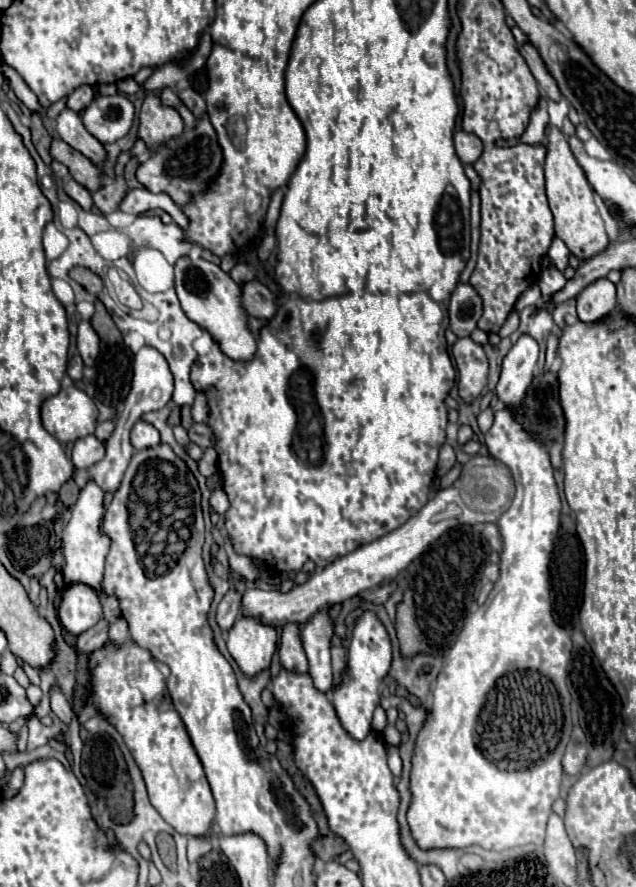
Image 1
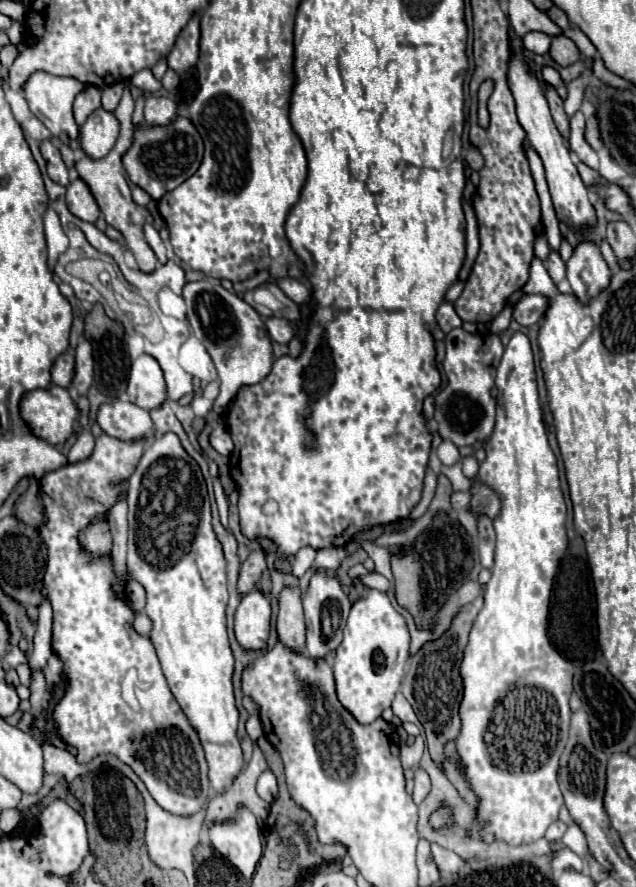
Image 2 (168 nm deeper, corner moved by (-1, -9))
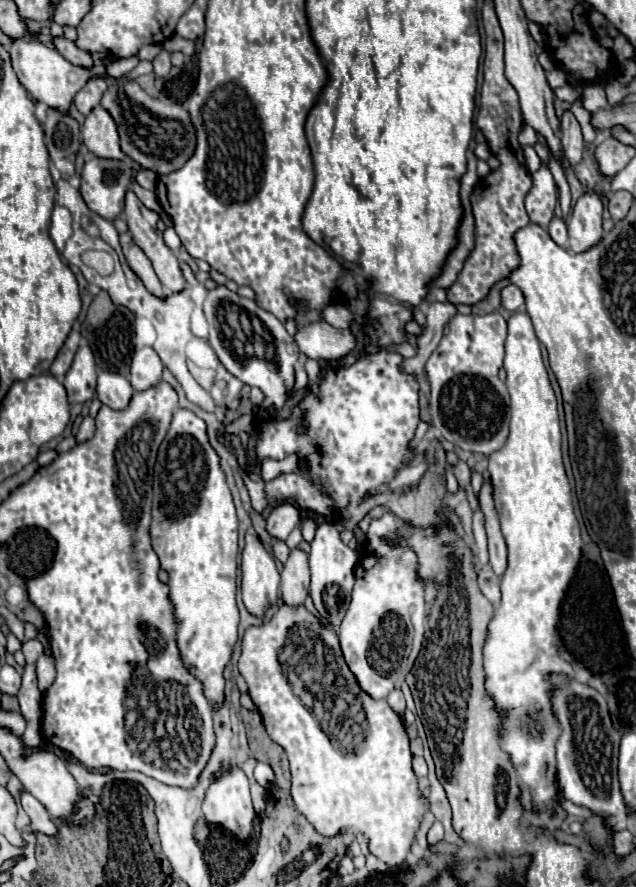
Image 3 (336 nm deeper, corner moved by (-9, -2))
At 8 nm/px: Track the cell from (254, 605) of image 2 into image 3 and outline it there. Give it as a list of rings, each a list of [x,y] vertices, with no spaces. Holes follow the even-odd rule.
[[[246,532],[246,544],[242,550],[242,600],[254,616],[264,614],[264,606],[272,604],[278,594],[280,574],[274,556],[268,552],[266,544],[254,534]]]

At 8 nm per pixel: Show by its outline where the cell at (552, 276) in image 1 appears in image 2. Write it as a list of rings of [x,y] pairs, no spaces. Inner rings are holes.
[[[550,251],[550,257],[544,263],[548,267],[548,275],[552,275],[552,281],[558,285],[562,279],[566,279],[566,271],[564,271],[564,261],[560,259],[560,255],[556,251]]]

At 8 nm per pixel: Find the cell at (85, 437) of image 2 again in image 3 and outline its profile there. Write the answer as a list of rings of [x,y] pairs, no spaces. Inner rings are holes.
[[[84,416],[82,424],[80,424],[80,430],[78,430],[78,434],[76,434],[76,440],[78,440],[78,442],[90,440],[90,438],[94,436],[94,430],[96,430],[96,426],[94,426],[94,418],[92,418],[92,416]]]

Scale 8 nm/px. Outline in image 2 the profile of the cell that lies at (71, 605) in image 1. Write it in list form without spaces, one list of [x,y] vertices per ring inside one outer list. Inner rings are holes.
[[[102,433],[102,437],[96,439],[94,453],[88,461],[66,465],[58,471],[44,475],[40,481],[40,499],[46,509],[46,523],[40,527],[40,537],[44,539],[48,547],[48,563],[46,563],[46,573],[44,573],[44,595],[50,599],[52,609],[54,609],[52,647],[56,655],[64,661],[66,679],[68,679],[68,689],[64,697],[60,699],[60,703],[54,707],[54,719],[56,719],[60,737],[68,745],[78,749],[80,763],[86,763],[100,753],[116,755],[118,759],[122,759],[134,769],[134,773],[144,781],[152,799],[164,811],[184,817],[184,815],[194,815],[196,811],[200,811],[210,793],[204,749],[198,741],[196,731],[190,727],[188,719],[184,717],[182,709],[178,707],[176,699],[172,697],[168,689],[168,683],[162,675],[160,661],[156,657],[156,651],[150,639],[134,631],[132,627],[134,611],[126,605],[124,599],[116,597],[110,589],[112,581],[116,581],[110,557],[96,559],[96,557],[84,555],[76,539],[78,531],[84,529],[96,515],[110,511],[110,507],[116,501],[116,495],[120,493],[120,489],[124,489],[124,481],[134,471],[134,465],[138,463],[140,455],[142,455],[142,443],[124,443],[116,437]],[[132,667],[138,669],[142,677],[148,677],[148,681],[154,683],[152,689],[148,691],[150,703],[144,707],[142,713],[134,713],[120,695],[120,683],[126,671]],[[166,731],[168,731],[168,743],[156,743],[160,737],[164,737]]]

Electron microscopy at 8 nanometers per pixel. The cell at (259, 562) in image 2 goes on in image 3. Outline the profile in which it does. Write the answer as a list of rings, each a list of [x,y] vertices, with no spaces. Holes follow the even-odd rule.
[[[282,502],[278,506],[272,508],[268,520],[266,520],[266,528],[270,532],[270,536],[278,538],[278,540],[286,540],[286,536],[292,532],[294,526],[298,526],[302,520],[302,512],[294,502]]]

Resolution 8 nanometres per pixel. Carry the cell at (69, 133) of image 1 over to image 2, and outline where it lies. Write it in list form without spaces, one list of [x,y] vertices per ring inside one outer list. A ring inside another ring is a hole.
[[[34,73],[28,83],[24,85],[24,93],[26,93],[26,101],[32,109],[32,113],[48,127],[48,131],[58,137],[60,141],[64,143],[70,143],[70,141],[78,141],[80,137],[80,127],[76,125],[74,121],[74,115],[72,115],[72,103],[74,103],[74,97],[84,89],[84,83],[76,81],[76,79],[70,79],[70,77],[54,77],[54,75],[48,75],[48,73]]]

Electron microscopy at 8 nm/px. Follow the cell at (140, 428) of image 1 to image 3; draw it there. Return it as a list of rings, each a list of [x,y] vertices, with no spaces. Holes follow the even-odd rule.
[[[100,372],[98,374],[96,394],[102,404],[106,404],[114,410],[122,410],[128,406],[132,392],[134,392],[132,384],[122,374],[114,374],[114,372]]]

